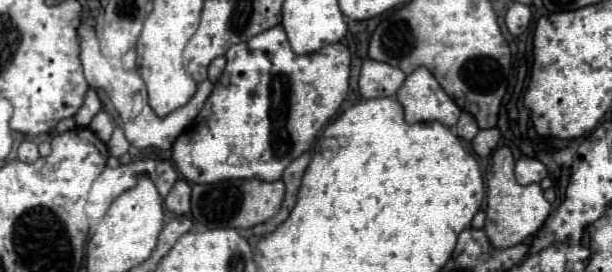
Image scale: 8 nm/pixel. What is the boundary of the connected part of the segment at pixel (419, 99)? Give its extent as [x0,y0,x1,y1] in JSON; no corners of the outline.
[397,68,461,126]

